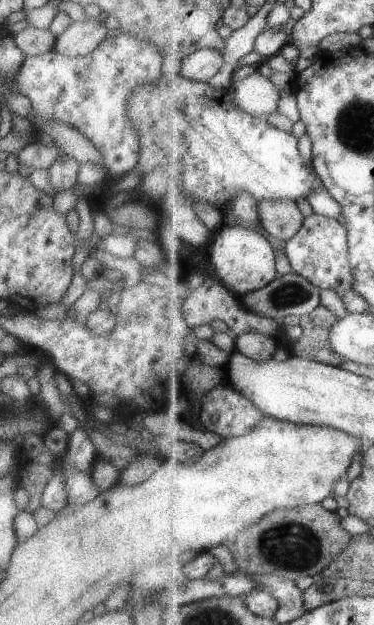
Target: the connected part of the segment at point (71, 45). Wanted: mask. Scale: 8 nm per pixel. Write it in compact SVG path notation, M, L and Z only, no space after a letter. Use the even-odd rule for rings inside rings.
M94 19L73 21L59 36L55 36L53 49L71 58L85 56L105 39L106 32L104 23Z

